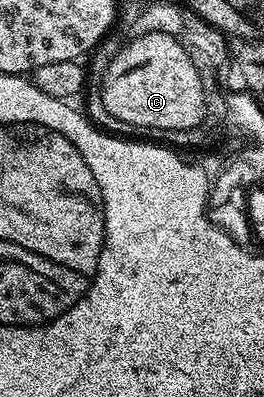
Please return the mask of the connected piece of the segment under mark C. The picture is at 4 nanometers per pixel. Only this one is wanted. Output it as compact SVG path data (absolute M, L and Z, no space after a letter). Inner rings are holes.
M138 34L134 39L111 60L106 66L106 71L102 74L102 106L106 109L105 113L109 117L120 120L126 126L139 126L140 128L148 128L149 130L197 130L203 125L202 120L207 117L206 99L208 90L202 86L200 72L197 71L195 64L188 56L185 45L179 42L177 38L170 34Z

